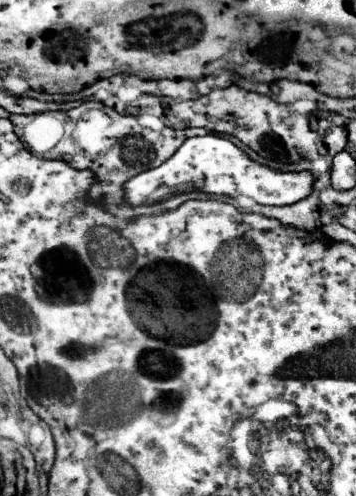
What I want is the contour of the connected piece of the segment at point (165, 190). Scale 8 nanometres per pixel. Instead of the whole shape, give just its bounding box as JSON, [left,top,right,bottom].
[123,135,313,207]

